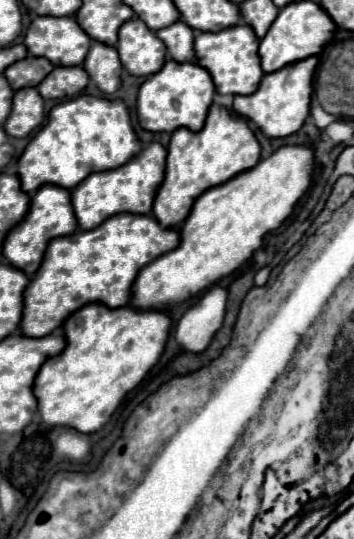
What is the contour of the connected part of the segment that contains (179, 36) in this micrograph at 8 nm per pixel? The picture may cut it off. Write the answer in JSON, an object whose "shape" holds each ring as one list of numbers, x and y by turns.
{"shape":[[182,19,156,31,156,35,168,47,168,53,174,61,196,61,194,55,194,29,188,27]]}

